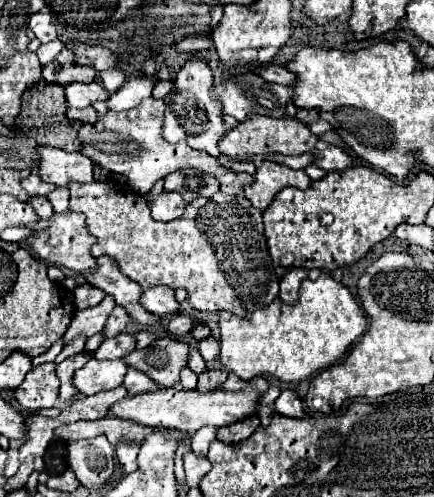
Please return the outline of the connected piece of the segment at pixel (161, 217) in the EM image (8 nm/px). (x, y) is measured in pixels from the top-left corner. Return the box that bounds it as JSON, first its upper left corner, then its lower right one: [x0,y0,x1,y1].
[150,191,186,221]

